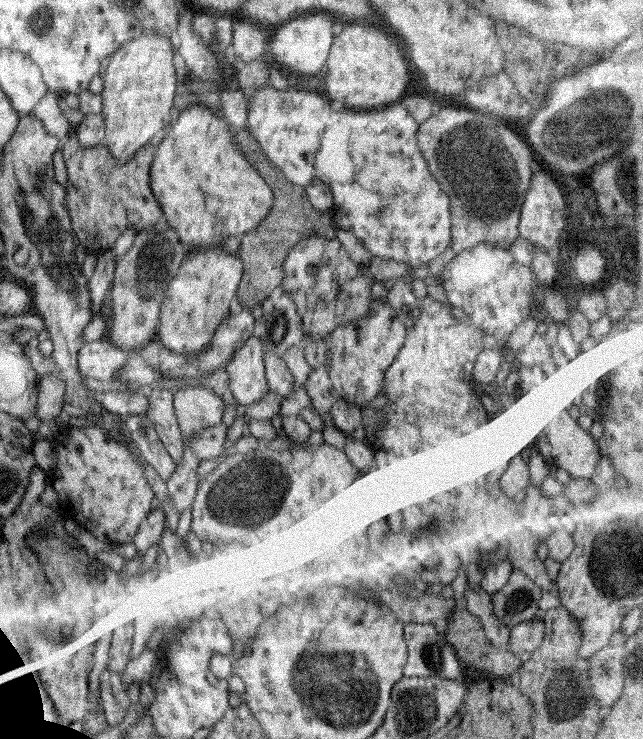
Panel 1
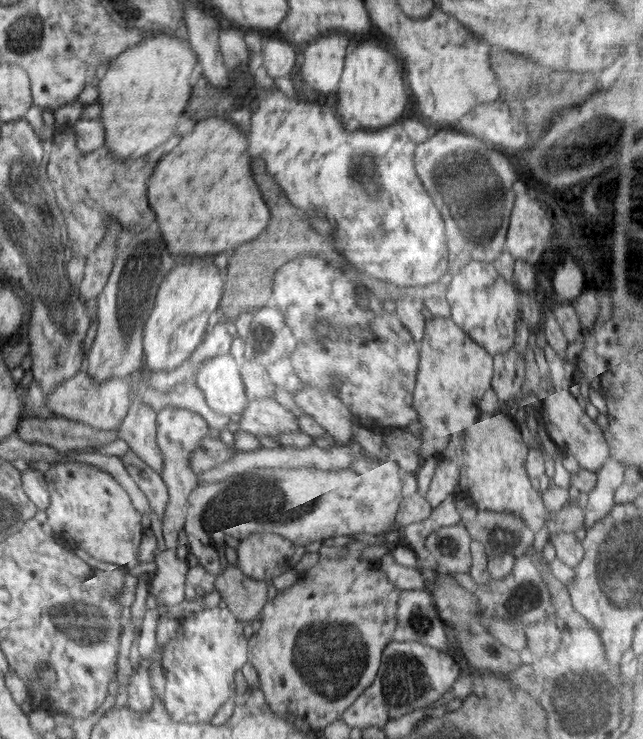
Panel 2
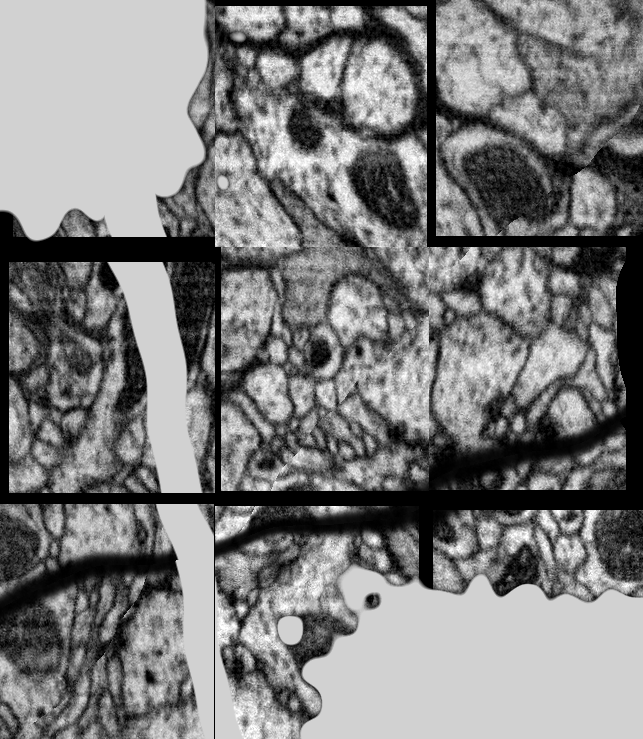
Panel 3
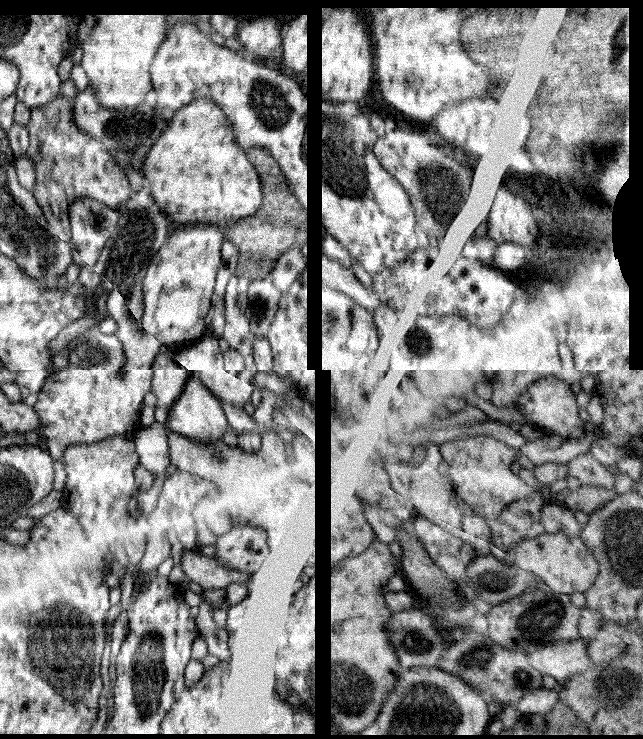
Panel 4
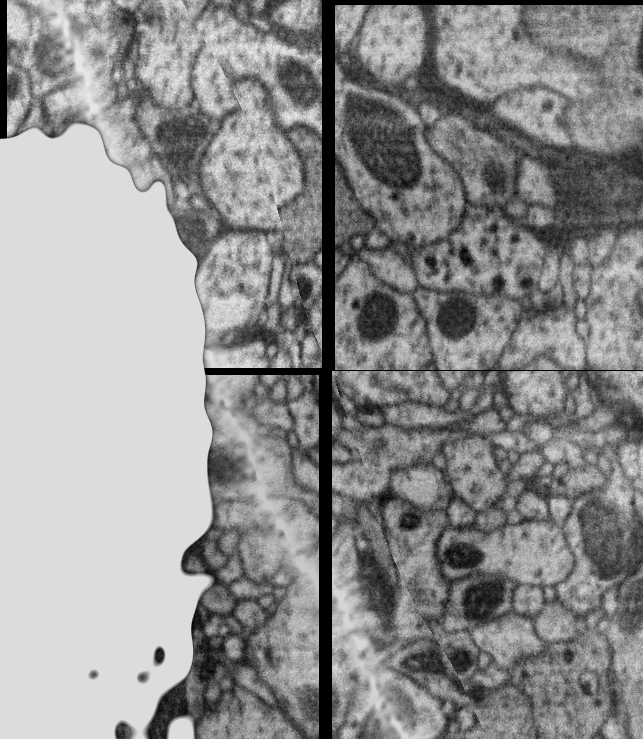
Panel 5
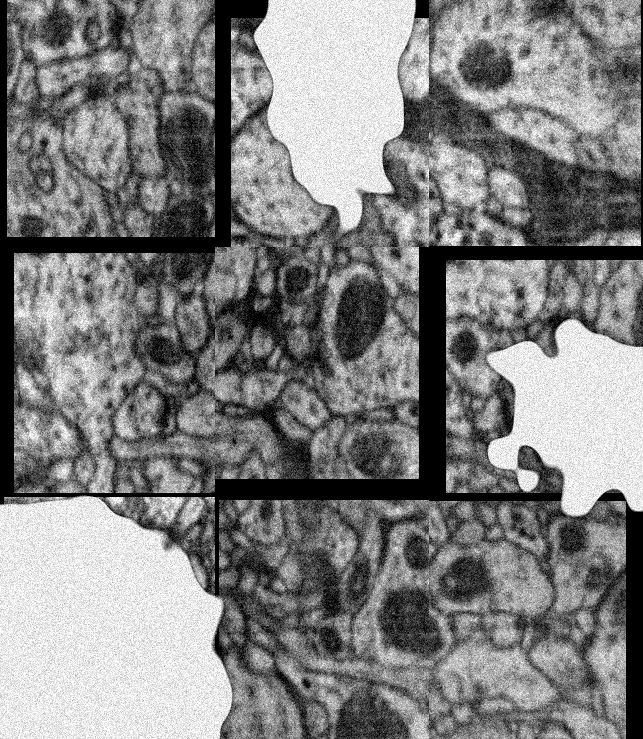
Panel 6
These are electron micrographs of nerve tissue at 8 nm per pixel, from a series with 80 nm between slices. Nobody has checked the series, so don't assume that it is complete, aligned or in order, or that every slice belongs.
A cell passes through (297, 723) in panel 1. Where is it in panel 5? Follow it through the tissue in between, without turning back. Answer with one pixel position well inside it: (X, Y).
(294, 653)

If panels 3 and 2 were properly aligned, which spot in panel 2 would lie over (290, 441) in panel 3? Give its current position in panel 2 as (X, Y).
(241, 423)

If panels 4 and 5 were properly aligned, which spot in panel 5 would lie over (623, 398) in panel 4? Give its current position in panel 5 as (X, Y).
(615, 382)

